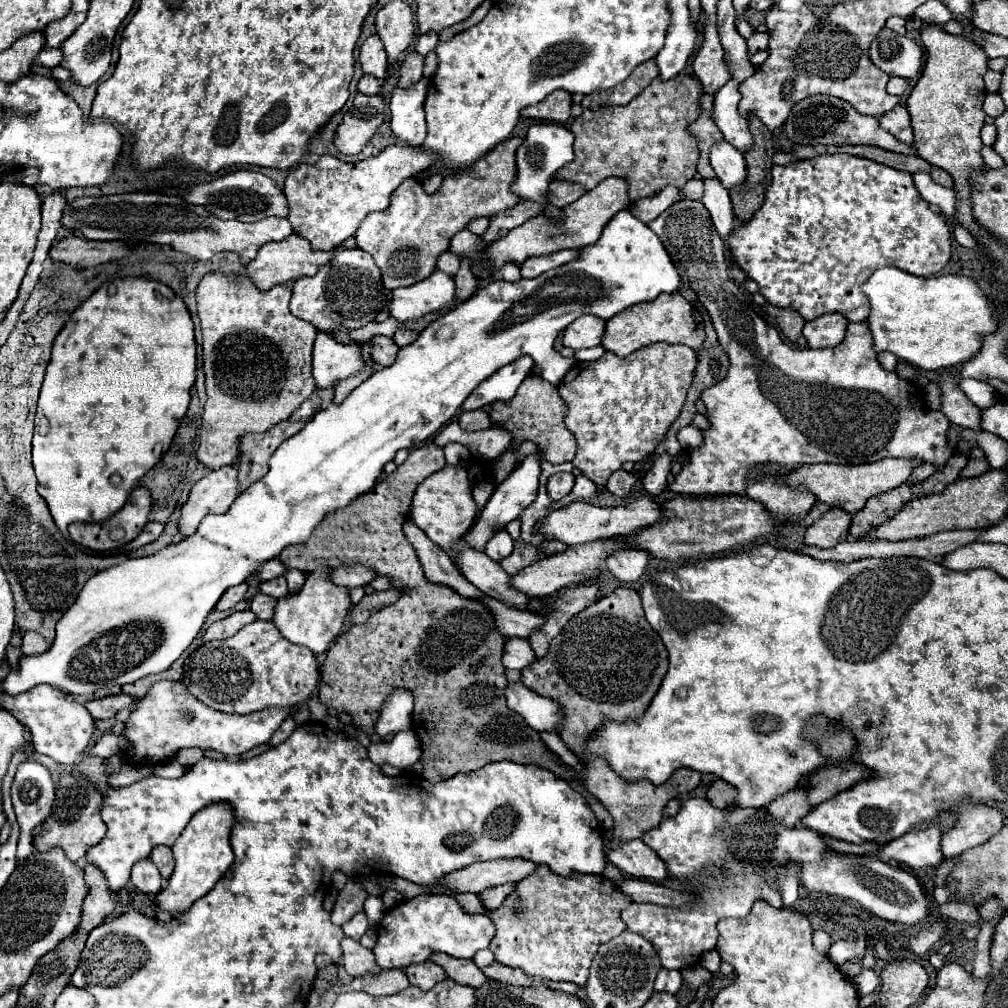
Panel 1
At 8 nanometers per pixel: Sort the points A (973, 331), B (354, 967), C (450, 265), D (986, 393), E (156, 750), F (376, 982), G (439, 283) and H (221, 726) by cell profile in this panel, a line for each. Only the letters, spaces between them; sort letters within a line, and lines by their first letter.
A
B
C
D
E H
F
G

